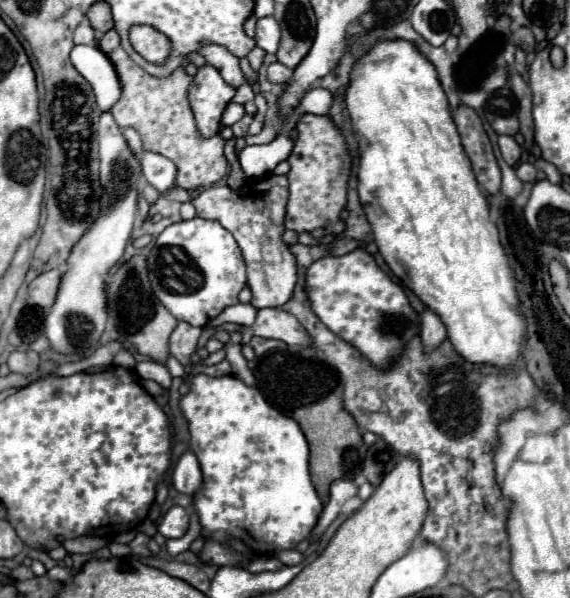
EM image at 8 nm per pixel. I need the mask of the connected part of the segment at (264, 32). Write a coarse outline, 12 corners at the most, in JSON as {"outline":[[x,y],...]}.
{"outline":[[273,16],[257,20],[257,46],[277,52],[281,26]]}

